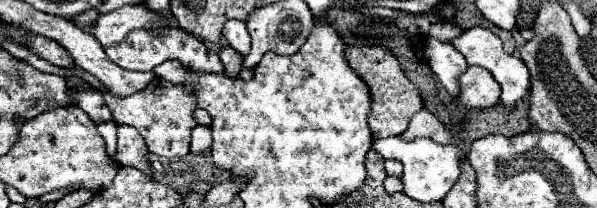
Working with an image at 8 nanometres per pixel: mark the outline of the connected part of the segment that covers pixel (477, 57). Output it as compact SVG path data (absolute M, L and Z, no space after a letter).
M467 29L467 31L463 31L461 37L457 37L453 41L453 45L465 55L469 65L479 65L479 67L485 67L493 73L493 77L497 79L497 83L503 89L503 93L501 93L503 105L513 107L515 103L519 103L519 99L523 99L523 95L529 89L529 69L525 67L525 63L521 59L507 55L503 51L503 43L497 35L493 35L489 29Z

